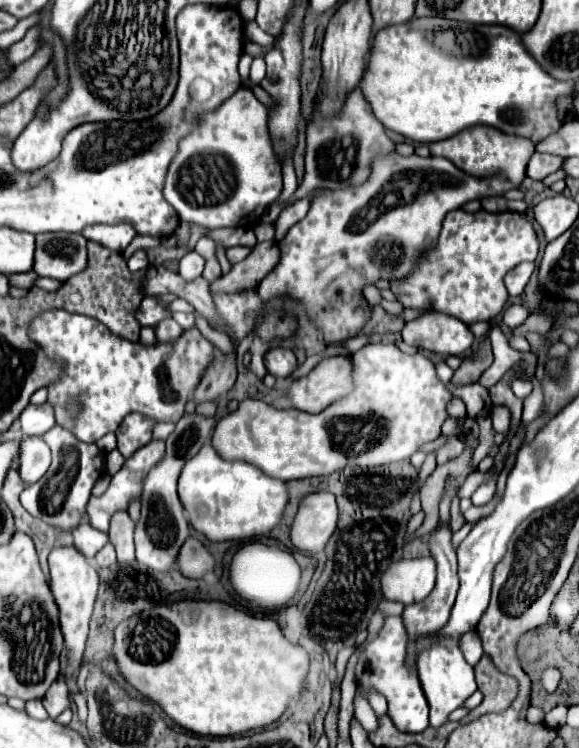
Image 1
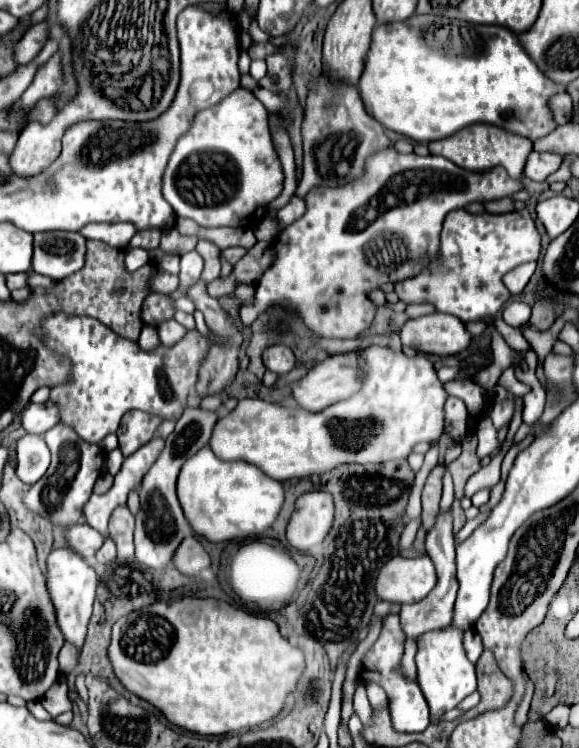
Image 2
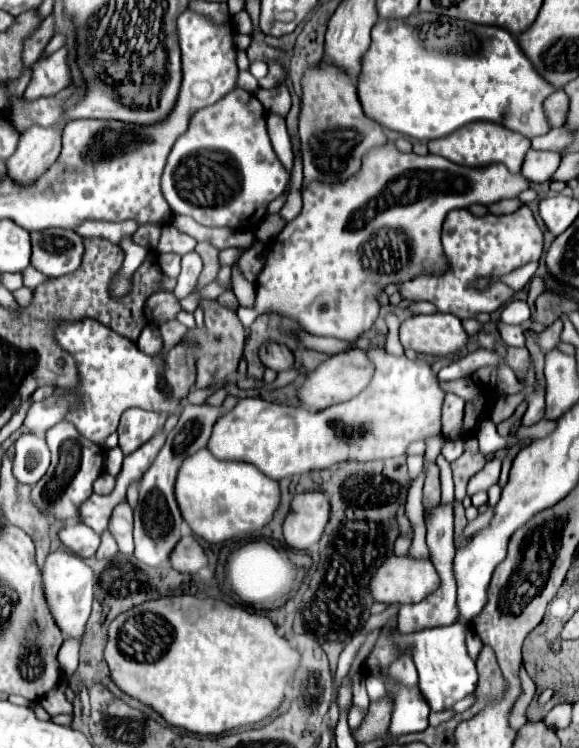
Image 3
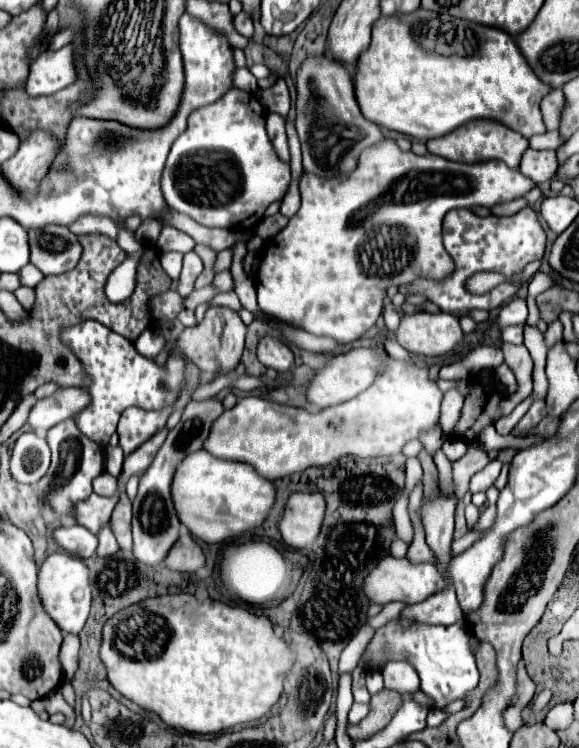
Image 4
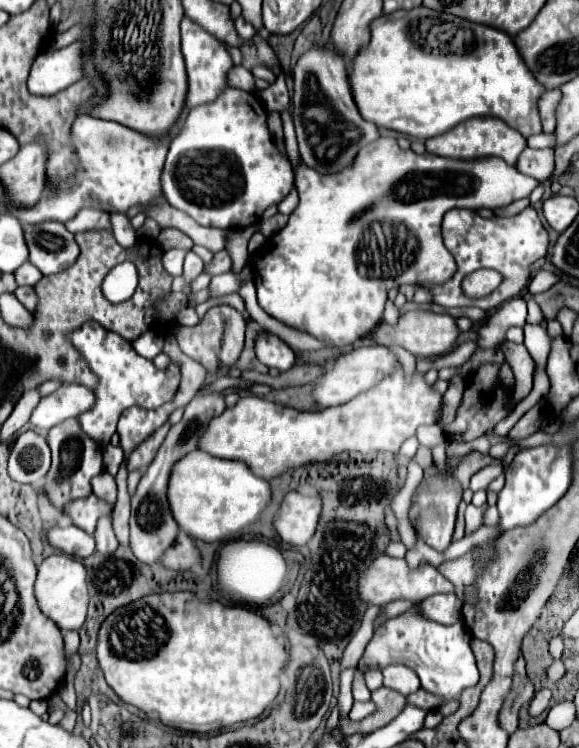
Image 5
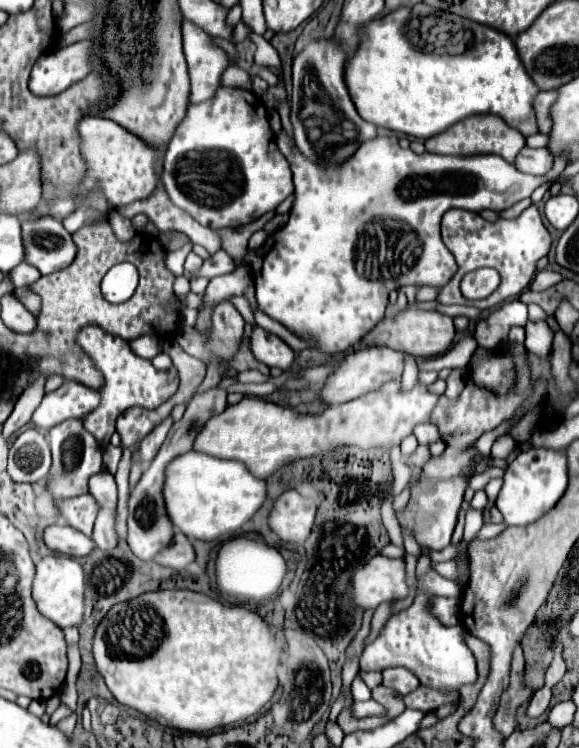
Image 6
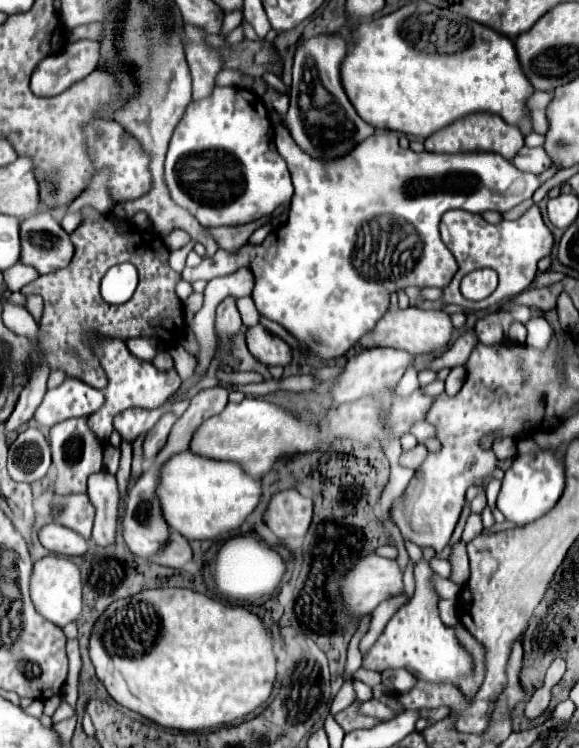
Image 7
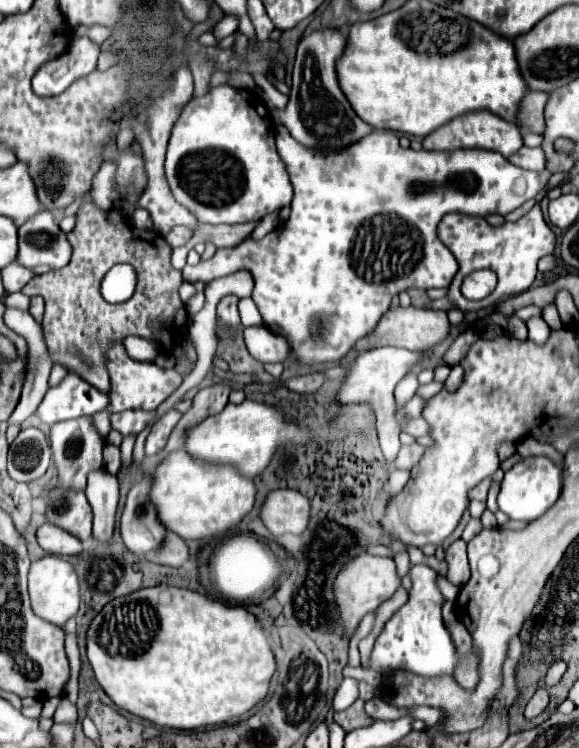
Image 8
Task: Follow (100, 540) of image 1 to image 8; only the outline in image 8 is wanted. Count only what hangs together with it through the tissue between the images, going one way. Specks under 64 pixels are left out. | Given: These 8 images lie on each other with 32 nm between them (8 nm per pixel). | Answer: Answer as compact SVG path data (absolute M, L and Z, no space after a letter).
M42 524L36 530L36 540L48 554L64 556L64 554L80 554L84 550L84 544L76 536L68 534L66 530L54 524Z

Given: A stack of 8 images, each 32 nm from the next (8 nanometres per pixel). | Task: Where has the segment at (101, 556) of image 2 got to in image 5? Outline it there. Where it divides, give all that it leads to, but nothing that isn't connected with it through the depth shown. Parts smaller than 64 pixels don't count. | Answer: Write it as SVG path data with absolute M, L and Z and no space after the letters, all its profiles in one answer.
M106 514L98 520L94 540L96 540L96 550L98 552L110 554L118 548L118 540L116 540L114 530L112 530L112 516L110 514Z

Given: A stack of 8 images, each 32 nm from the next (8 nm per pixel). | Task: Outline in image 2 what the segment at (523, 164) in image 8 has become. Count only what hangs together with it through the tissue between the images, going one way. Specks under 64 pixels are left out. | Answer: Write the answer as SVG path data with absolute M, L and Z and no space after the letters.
M530 152L526 166L524 166L524 176L536 182L544 182L552 172L556 172L562 164L562 156L556 156L552 152Z

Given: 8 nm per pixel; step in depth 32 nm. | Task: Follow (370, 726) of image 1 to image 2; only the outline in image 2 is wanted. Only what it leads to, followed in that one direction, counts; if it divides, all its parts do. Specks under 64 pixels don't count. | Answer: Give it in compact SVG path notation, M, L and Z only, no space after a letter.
M356 678L356 692L354 692L354 710L358 712L362 724L368 724L370 722L370 716L372 716L372 708L370 708L370 702L366 698L366 686L360 678Z

